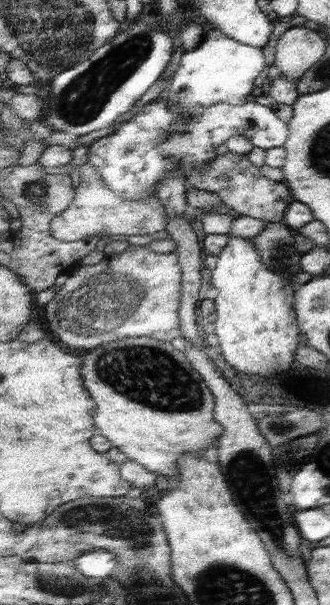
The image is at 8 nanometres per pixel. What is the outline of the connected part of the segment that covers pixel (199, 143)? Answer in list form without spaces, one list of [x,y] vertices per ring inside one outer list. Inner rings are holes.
[[[169,97],[156,98],[127,121],[115,124],[115,132],[111,136],[90,144],[89,163],[97,167],[99,175],[113,193],[125,201],[157,195],[159,183],[171,177],[177,163],[181,163],[185,176],[191,175],[195,169],[207,167],[217,159],[217,146],[225,145],[237,134],[249,137],[255,147],[265,152],[271,148],[285,147],[290,139],[290,125],[272,106],[263,106],[256,101],[242,105],[214,104],[186,117],[176,110],[178,106],[172,105]]]

